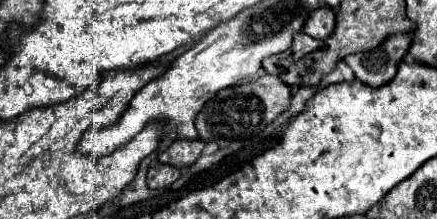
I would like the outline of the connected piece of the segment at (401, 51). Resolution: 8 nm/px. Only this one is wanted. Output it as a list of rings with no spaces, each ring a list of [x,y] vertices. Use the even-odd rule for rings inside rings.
[[[390,34],[380,46],[360,54],[348,54],[344,62],[362,82],[368,82],[370,86],[382,86],[394,78],[396,66],[410,48],[410,42],[410,34]]]

